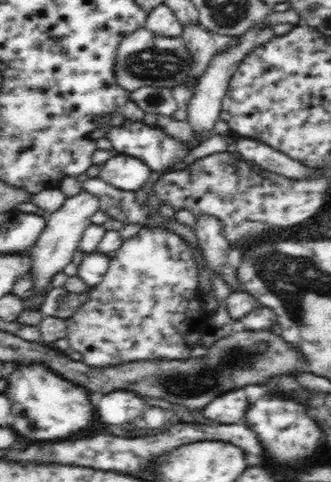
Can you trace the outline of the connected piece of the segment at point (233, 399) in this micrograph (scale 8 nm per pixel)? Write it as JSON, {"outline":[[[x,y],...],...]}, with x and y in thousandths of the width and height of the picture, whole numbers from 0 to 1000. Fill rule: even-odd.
{"outline":[[[710,805],[622,840],[607,855],[613,863],[656,880],[734,880],[743,873],[746,815],[737,805]]]}

